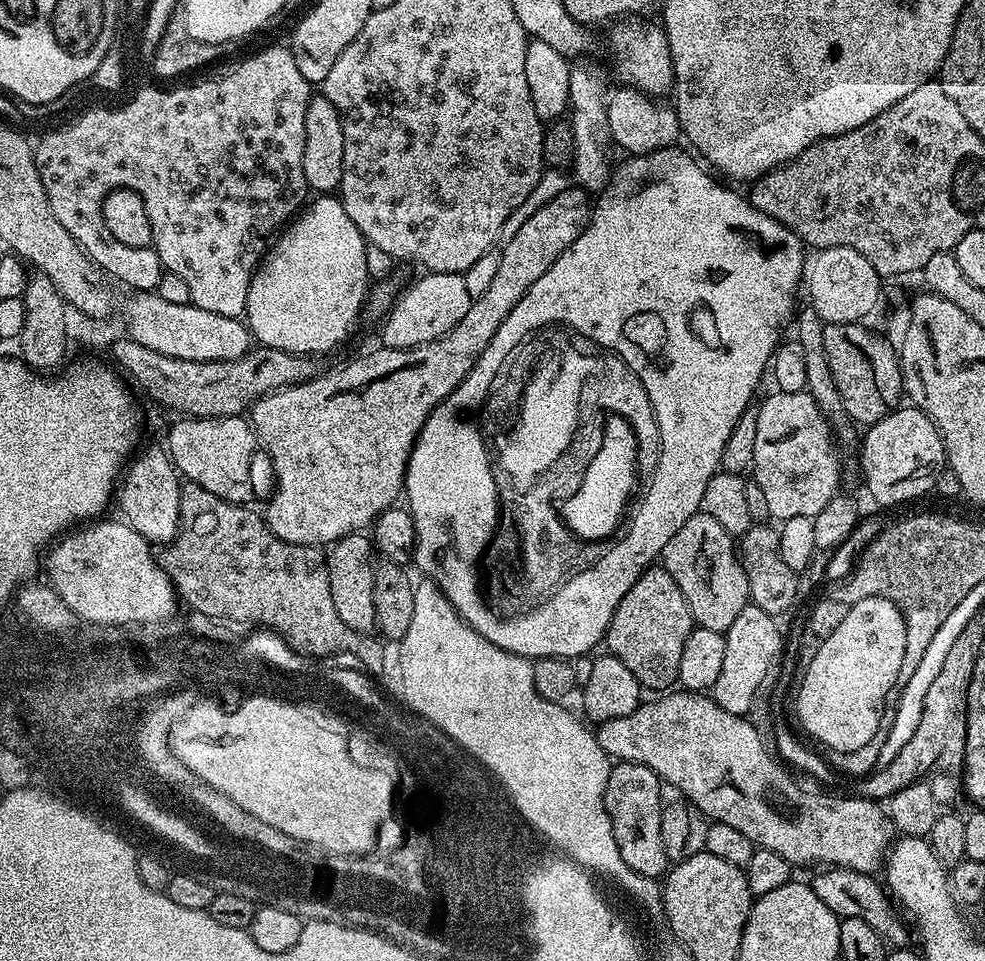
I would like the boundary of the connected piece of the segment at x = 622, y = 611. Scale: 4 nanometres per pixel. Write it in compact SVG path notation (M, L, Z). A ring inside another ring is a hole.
M653 566L641 574L638 582L626 590L626 598L618 602L618 610L614 610L614 618L608 627L607 651L625 663L630 674L638 678L641 689L668 690L677 683L682 646L686 646L686 638L690 638L693 627L690 606L686 606L686 598L682 590L678 590L678 582L670 578L663 566Z

